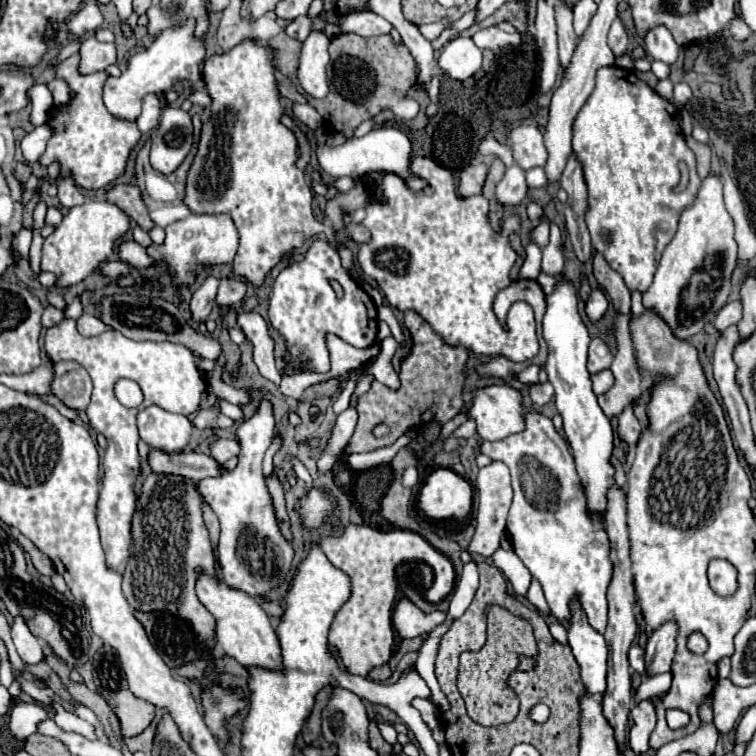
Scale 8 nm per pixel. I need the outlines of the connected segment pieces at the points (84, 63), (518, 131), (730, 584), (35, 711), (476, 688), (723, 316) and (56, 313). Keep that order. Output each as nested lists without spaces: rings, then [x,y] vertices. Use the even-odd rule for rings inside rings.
[[[89,37],[79,47],[79,73],[91,75],[103,71],[105,67],[115,63],[115,45],[113,43],[99,43],[95,37]]]
[[[517,125],[509,133],[509,145],[513,159],[521,169],[543,167],[547,161],[547,149],[543,145],[543,135],[535,125]]]
[[[713,559],[709,563],[707,577],[711,589],[721,597],[729,597],[737,591],[737,569],[725,559]]]
[[[15,703],[11,709],[11,731],[17,739],[27,739],[29,735],[35,733],[35,725],[45,719],[45,709],[35,705],[35,703]]]
[[[498,605],[490,606],[486,614],[487,639],[483,649],[471,653],[469,661],[466,661],[466,654],[462,653],[459,691],[465,699],[467,713],[473,721],[481,725],[499,725],[499,723],[513,721],[513,717],[517,717],[519,711],[517,695],[505,685],[505,677],[517,667],[517,655],[519,653],[533,655],[537,651],[537,645],[533,641],[533,629],[529,621],[515,617],[513,613]],[[523,631],[525,631],[525,643],[523,643]]]
[[[729,301],[719,309],[719,313],[713,319],[713,327],[723,333],[727,327],[737,325],[741,321],[741,301]]]
[[[45,307],[45,311],[43,311],[43,327],[51,327],[51,325],[55,325],[55,323],[59,323],[63,319],[63,311],[59,311],[59,309],[55,309],[55,307]]]

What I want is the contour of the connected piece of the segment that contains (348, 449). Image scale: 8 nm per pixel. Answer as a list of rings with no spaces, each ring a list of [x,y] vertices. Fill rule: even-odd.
[[[413,311],[405,313],[405,327],[411,335],[411,351],[401,361],[401,371],[399,371],[401,387],[397,391],[391,391],[383,383],[373,381],[371,389],[357,399],[359,421],[357,421],[355,433],[345,445],[345,453],[363,453],[363,451],[373,451],[373,449],[391,445],[405,431],[421,423],[429,423],[429,421],[437,421],[439,425],[447,423],[451,419],[451,407],[453,407],[453,417],[463,409],[463,385],[467,377],[465,373],[467,349],[445,345],[437,337],[437,333],[433,333],[433,329]],[[393,415],[401,415],[401,421],[395,419]],[[381,421],[385,421],[391,427],[391,433],[383,439],[375,439],[371,435],[371,429]],[[397,423],[401,423],[401,429],[397,427]]]

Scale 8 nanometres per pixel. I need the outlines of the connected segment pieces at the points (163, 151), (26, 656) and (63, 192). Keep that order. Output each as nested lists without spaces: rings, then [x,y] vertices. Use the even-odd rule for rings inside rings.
[[[165,107],[161,123],[151,135],[151,167],[163,175],[173,173],[193,143],[193,125],[189,113],[179,107]]]
[[[15,617],[13,619],[15,625],[11,629],[11,635],[13,635],[13,643],[17,647],[17,653],[19,657],[27,663],[27,665],[39,665],[45,661],[45,655],[43,655],[43,647],[41,647],[41,641],[37,637],[33,637],[27,629],[27,625],[21,621],[21,617]]]
[[[65,173],[65,175],[57,181],[57,187],[59,187],[59,201],[61,201],[63,207],[75,207],[75,205],[85,203],[85,197],[81,195],[79,187],[75,185],[71,173]]]

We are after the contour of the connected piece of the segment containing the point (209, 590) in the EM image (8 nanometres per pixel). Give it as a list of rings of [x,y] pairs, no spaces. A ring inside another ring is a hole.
[[[205,575],[197,579],[195,589],[197,589],[199,601],[213,613],[217,621],[217,641],[229,657],[237,659],[243,667],[261,667],[267,671],[285,673],[279,637],[275,629],[271,627],[269,617],[265,615],[265,611],[259,607],[259,603],[253,597],[237,589],[229,589],[221,579],[215,581]]]

